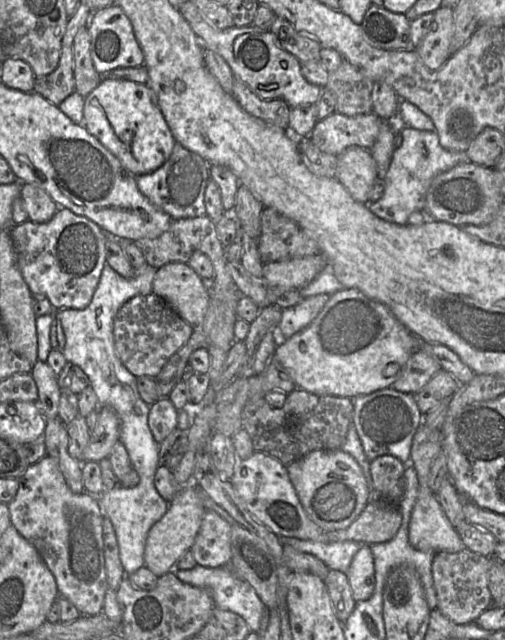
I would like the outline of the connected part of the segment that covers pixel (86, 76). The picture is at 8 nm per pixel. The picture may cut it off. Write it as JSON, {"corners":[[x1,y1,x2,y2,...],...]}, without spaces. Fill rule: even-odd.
{"corners":[[88,27,80,28,73,44,73,72,75,92,84,98,98,86,103,78,93,66,90,45]]}

